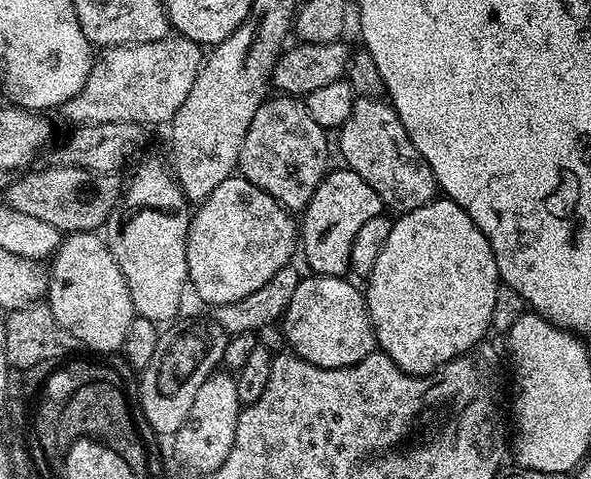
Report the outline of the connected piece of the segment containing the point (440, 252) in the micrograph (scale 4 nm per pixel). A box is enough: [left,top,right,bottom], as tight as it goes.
[363,196,499,374]

